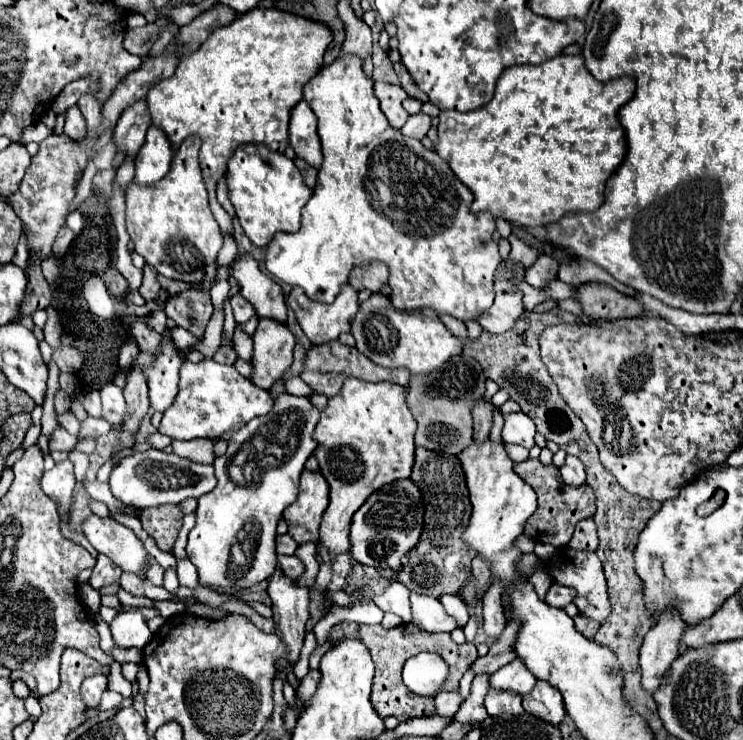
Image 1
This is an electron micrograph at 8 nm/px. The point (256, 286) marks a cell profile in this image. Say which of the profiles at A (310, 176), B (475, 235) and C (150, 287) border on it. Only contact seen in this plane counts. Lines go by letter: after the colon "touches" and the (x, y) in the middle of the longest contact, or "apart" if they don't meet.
A: apart
B: touches (273, 278)
C: apart

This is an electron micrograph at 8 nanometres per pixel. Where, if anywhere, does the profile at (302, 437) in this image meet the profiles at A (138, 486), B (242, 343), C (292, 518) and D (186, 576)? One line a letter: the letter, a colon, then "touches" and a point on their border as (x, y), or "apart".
A: touches (214, 486)
B: apart
C: touches (298, 492)
D: touches (196, 569)

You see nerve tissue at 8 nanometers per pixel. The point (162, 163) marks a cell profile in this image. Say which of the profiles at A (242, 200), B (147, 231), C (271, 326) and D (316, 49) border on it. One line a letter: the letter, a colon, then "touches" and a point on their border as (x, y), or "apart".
A: apart
B: touches (160, 180)
C: apart
D: touches (165, 136)

